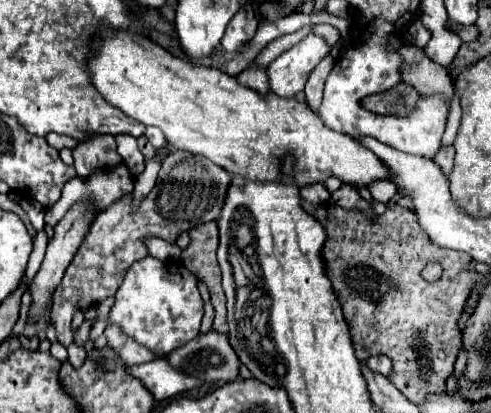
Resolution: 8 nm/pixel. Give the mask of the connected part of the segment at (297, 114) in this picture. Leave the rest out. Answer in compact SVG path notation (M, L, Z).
M102 32L94 38L94 58L88 62L92 72L92 82L96 90L116 108L120 108L126 116L142 122L144 126L156 126L166 134L166 140L176 150L186 150L194 154L202 154L224 170L260 182L280 182L282 166L286 156L294 158L294 184L298 188L326 182L330 176L336 176L342 184L350 184L356 188L366 188L378 180L392 180L394 174L386 164L358 140L334 132L322 124L322 120L310 110L306 102L298 102L296 98L280 98L272 92L260 94L248 86L236 82L236 78L228 76L220 68L204 68L196 66L186 58L176 58L160 44L134 36L130 32Z

